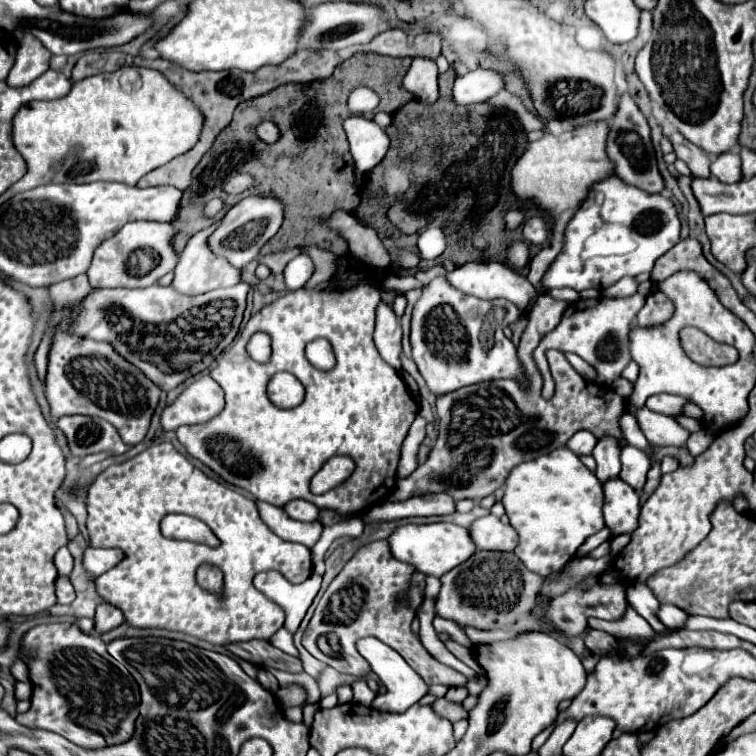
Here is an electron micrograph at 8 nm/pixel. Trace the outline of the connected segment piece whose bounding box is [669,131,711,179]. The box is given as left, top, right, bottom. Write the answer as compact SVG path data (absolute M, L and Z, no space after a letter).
M679 131L671 133L669 139L673 143L673 149L675 149L677 157L687 163L687 167L693 173L693 177L701 177L701 179L709 179L711 177L711 171L709 171L711 161L707 157L707 153L703 153L703 149L699 149L693 143L689 143Z

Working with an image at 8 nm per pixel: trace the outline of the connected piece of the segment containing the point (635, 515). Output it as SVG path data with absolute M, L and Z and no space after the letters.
M609 479L603 485L605 491L605 525L613 535L633 533L639 527L639 493L621 479Z

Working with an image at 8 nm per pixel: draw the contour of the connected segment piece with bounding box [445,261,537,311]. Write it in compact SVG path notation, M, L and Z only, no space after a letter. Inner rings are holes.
M469 261L461 267L455 267L453 271L449 271L445 275L445 279L459 291L467 293L467 295L473 295L473 297L481 297L481 299L495 299L495 297L503 297L503 299L509 299L513 301L521 311L527 311L531 309L531 303L535 303L537 299L537 291L531 287L531 283L521 275L517 273L515 269L511 269L509 265L505 263L499 263L499 261L489 261L489 263L475 263L475 261Z

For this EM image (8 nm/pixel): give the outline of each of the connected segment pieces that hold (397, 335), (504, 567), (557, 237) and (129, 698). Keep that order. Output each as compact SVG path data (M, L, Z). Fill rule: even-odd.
M385 301L377 305L377 317L375 317L375 333L373 333L375 345L381 353L381 357L397 371L401 371L401 325Z
M477 551L469 561L441 577L435 611L439 617L455 621L461 629L503 629L535 609L543 581L545 579L531 573L515 553Z
M595 121L587 125L579 125L573 131L567 131L559 137L555 135L543 135L537 141L531 141L525 149L525 153L519 157L511 171L511 189L521 199L533 199L537 205L549 213L553 213L553 235L549 239L550 246L541 249L529 263L529 275L527 279L539 289L539 293L545 291L541 279L547 273L549 265L555 261L555 257L563 249L563 233L567 227L567 221L577 213L581 201L585 201L591 187L609 175L613 175L611 159L607 157L605 143L607 143L609 123L607 121Z
M49 623L33 627L25 637L23 645L27 649L35 649L37 657L27 663L29 679L33 683L31 709L27 713L17 715L15 719L31 729L45 729L65 739L73 741L79 747L101 749L109 745L117 745L127 741L135 731L135 719L139 717L139 687L135 679L129 675L125 665L119 665L109 653L101 637L83 633L73 623Z

